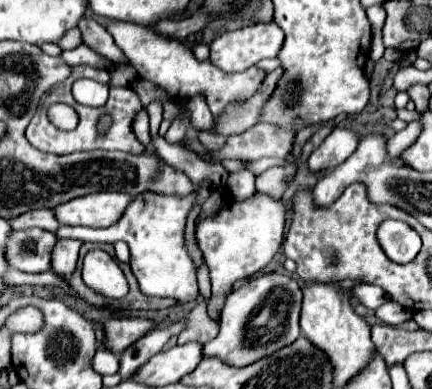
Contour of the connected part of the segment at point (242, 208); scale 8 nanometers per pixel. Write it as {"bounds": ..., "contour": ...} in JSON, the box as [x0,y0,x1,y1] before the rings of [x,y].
{"bounds":[197,195,285,305],"contour":[[[253,195],[241,203],[227,201],[227,205],[219,213],[201,221],[197,227],[197,241],[211,271],[211,301],[223,305],[237,279],[251,277],[265,269],[283,243],[283,231],[285,205],[265,195]]]}

